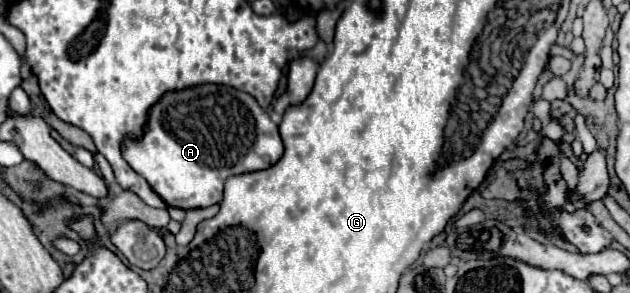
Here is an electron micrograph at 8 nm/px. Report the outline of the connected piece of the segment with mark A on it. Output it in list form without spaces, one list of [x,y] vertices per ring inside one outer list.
[[[199,85],[185,91],[165,93],[149,113],[143,139],[123,143],[123,157],[167,205],[179,209],[199,209],[221,203],[223,183],[227,177],[275,165],[283,157],[283,143],[277,125],[269,119],[269,115],[265,115],[251,95],[227,85]]]

